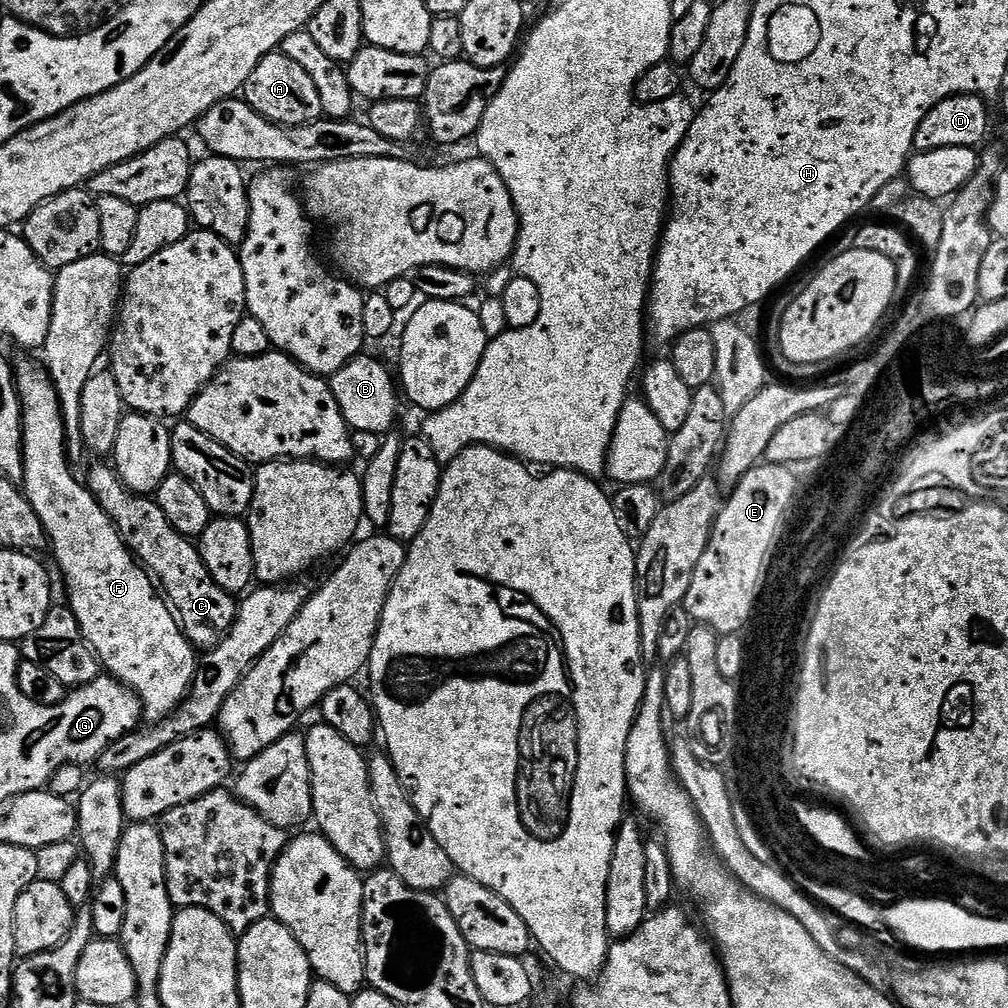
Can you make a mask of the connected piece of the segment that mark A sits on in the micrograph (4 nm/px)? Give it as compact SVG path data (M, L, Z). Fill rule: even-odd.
M274 51L254 66L254 74L250 74L242 89L243 99L255 112L276 124L302 126L321 119L324 116L324 98L318 94L318 86L314 86L310 74L306 74L306 70L302 70L291 55L284 53L283 56L282 53Z

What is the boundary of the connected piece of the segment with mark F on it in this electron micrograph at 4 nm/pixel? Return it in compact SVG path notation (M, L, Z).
M32 360L15 361L14 379L16 393L20 399L20 429L24 435L22 491L30 506L34 506L34 514L38 514L42 522L50 548L52 544L56 564L64 575L65 586L68 587L67 607L71 608L78 618L78 626L88 639L88 645L96 653L103 671L136 693L142 705L143 719L148 722L164 720L176 711L192 687L198 663L197 649L193 648L186 638L180 623L176 621L176 613L158 591L148 569L133 556L126 542L122 542L112 520L104 513L102 506L92 497L87 487L72 477L74 468L68 459L59 394L56 393L48 372L41 365L39 368Z

